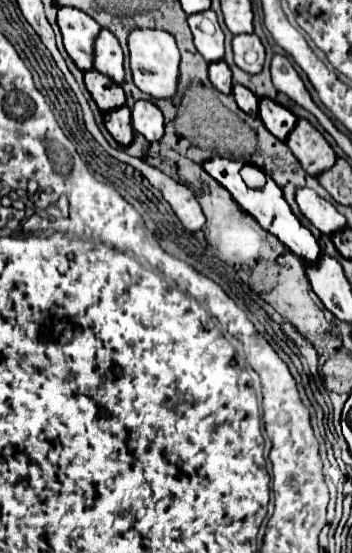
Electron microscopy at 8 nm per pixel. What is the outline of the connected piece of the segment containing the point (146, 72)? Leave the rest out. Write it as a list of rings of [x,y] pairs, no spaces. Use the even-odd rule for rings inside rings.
[[[132,29],[128,35],[128,51],[130,51],[130,71],[134,85],[152,97],[172,99],[176,95],[176,83],[180,71],[180,55],[174,37],[160,29]]]

